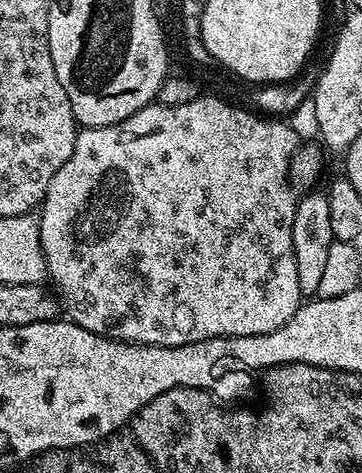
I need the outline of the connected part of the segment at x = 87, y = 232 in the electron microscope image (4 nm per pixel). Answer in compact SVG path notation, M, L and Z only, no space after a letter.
M206 93L189 100L156 100L137 108L124 118L83 126L72 137L65 156L49 179L47 217L43 220L43 242L48 255L83 273L91 303L87 306L86 321L96 328L106 328L145 342L185 344L204 342L210 338L244 338L271 334L281 328L298 312L304 297L297 284L297 260L293 252L293 212L297 194L291 187L290 162L301 146L290 121L264 116L254 109L242 110L223 98L207 98Z

